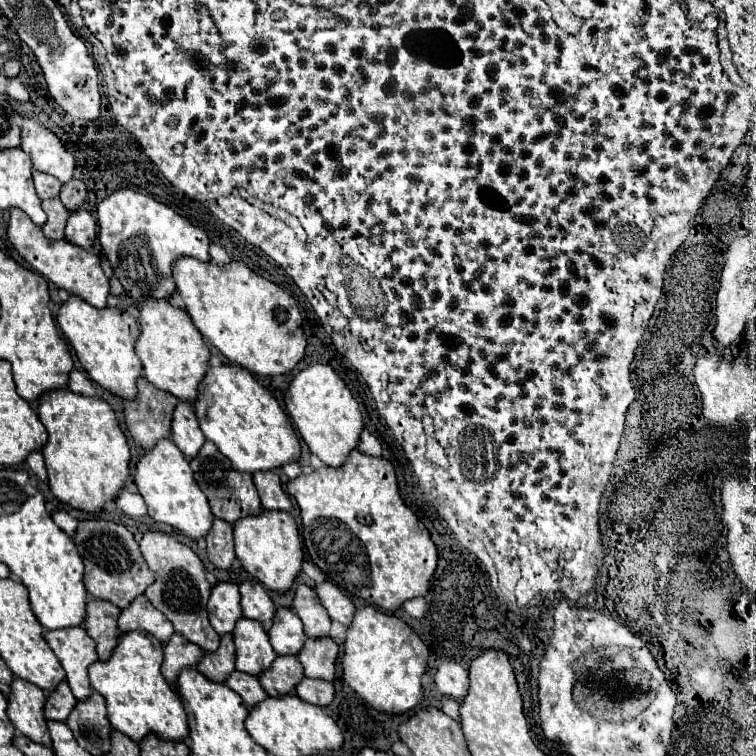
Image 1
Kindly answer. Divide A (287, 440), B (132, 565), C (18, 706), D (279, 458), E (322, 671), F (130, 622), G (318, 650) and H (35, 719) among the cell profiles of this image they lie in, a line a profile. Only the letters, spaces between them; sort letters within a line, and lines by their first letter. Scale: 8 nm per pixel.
A D
B
C H
E G
F

